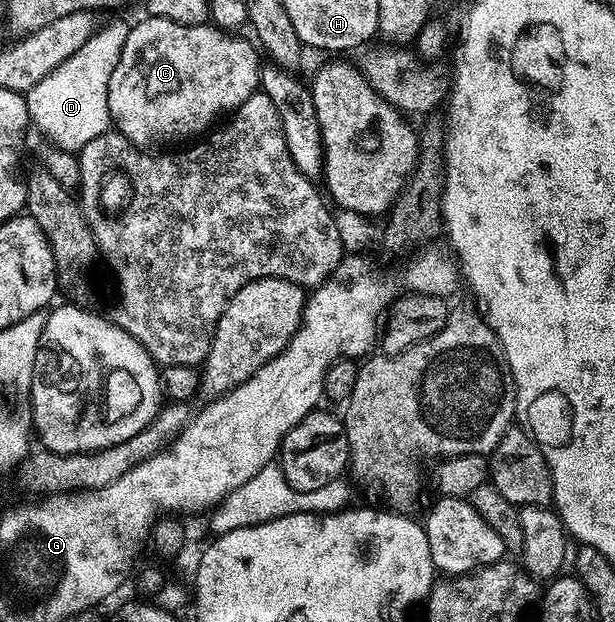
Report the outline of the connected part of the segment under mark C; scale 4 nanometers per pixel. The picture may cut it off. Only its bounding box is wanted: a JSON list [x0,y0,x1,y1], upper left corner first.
[108,16,262,148]

